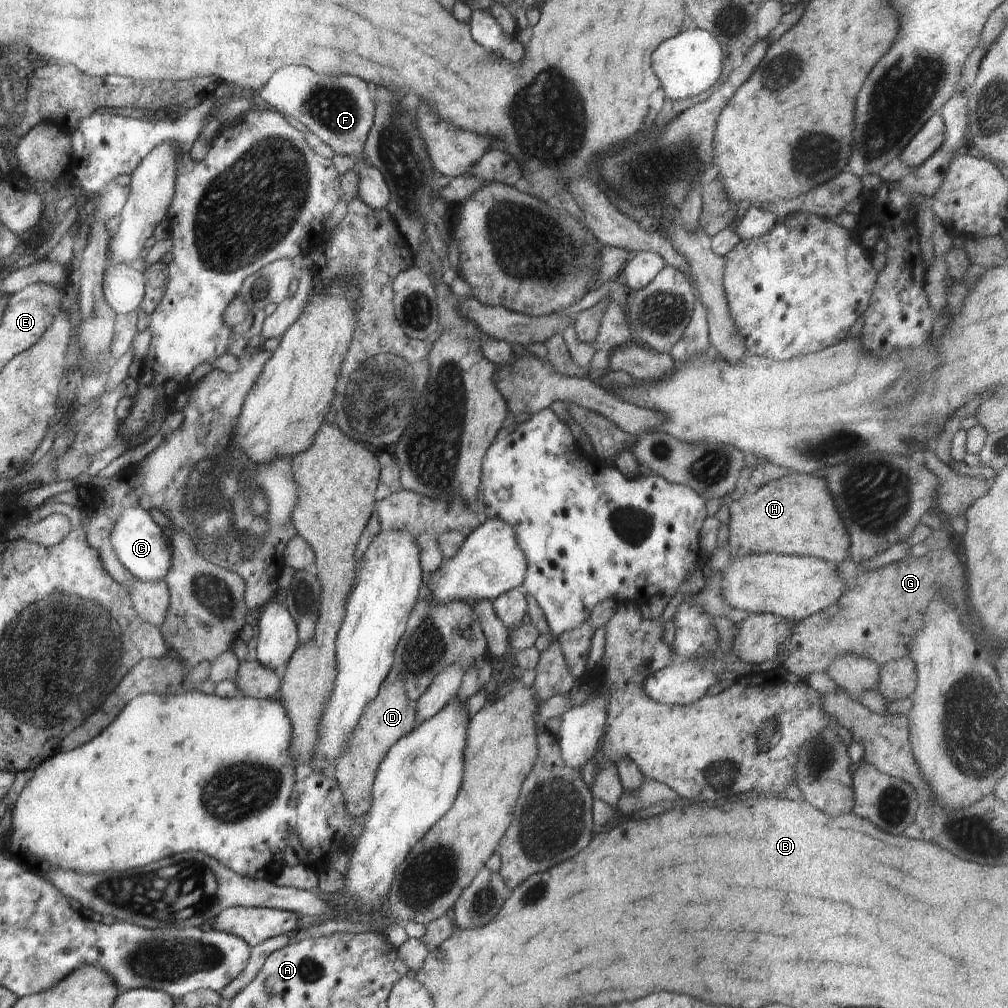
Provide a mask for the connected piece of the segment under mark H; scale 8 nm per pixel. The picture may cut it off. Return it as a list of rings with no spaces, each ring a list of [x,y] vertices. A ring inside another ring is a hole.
[[[789,474],[782,480],[771,481],[758,490],[750,490],[740,500],[729,505],[730,534],[729,549],[731,558],[752,554],[778,553],[804,554],[818,556],[834,565],[845,562],[849,548],[849,538],[844,532],[838,512],[832,504],[824,478],[806,476],[806,474]],[[786,540],[796,540],[794,552],[788,552]]]

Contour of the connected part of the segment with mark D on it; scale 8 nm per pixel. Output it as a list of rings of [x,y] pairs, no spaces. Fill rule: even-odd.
[[[388,676],[378,689],[378,694],[365,706],[358,725],[347,741],[345,752],[334,763],[334,776],[342,792],[344,810],[355,821],[362,819],[372,804],[372,784],[376,770],[386,757],[388,750],[400,738],[417,728],[416,702],[407,697],[403,682],[396,676]]]

